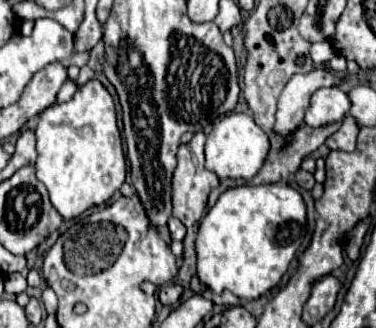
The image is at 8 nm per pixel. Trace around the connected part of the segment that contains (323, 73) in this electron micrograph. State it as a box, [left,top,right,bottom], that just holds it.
[274,67,342,135]

